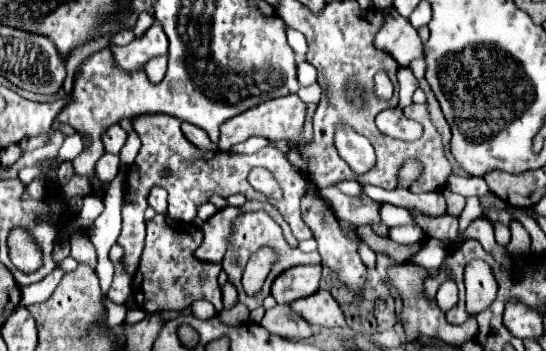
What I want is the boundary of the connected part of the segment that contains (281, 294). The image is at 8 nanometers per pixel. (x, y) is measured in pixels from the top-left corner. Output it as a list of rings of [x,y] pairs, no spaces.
[[[297,265],[283,271],[271,285],[271,295],[277,303],[291,303],[309,297],[319,289],[321,265]]]

